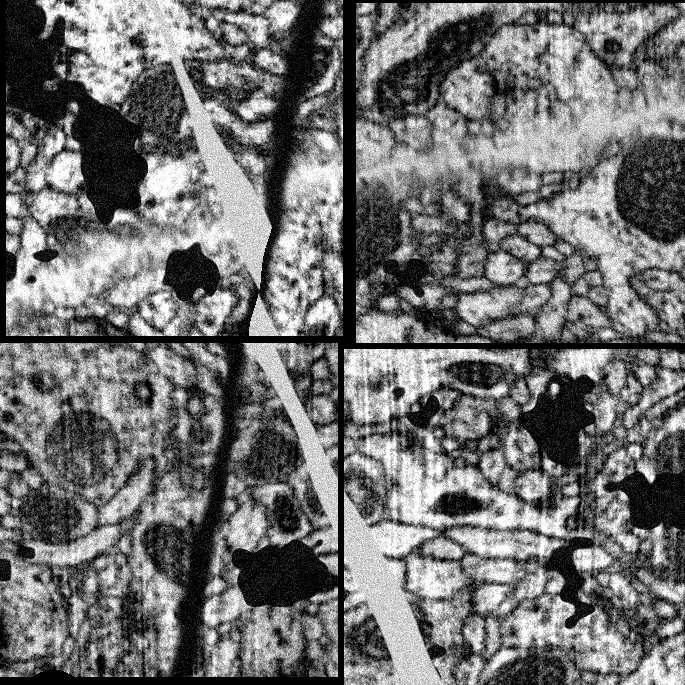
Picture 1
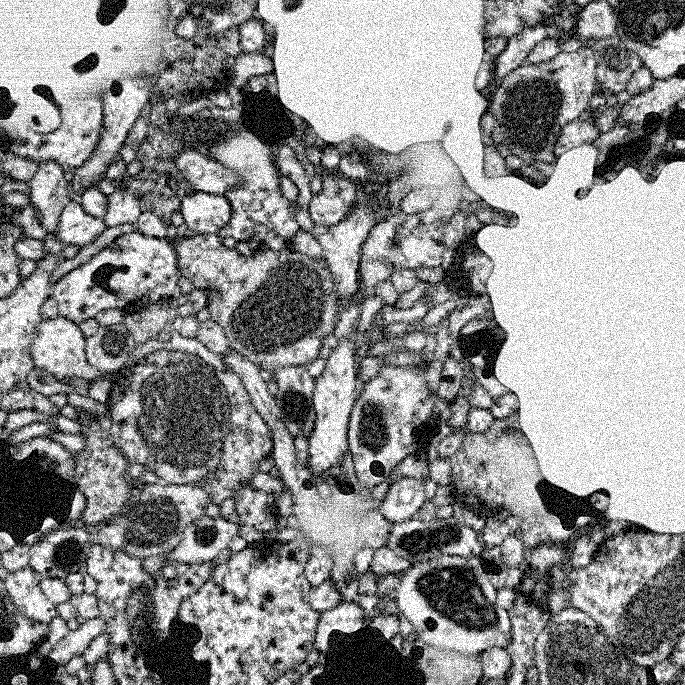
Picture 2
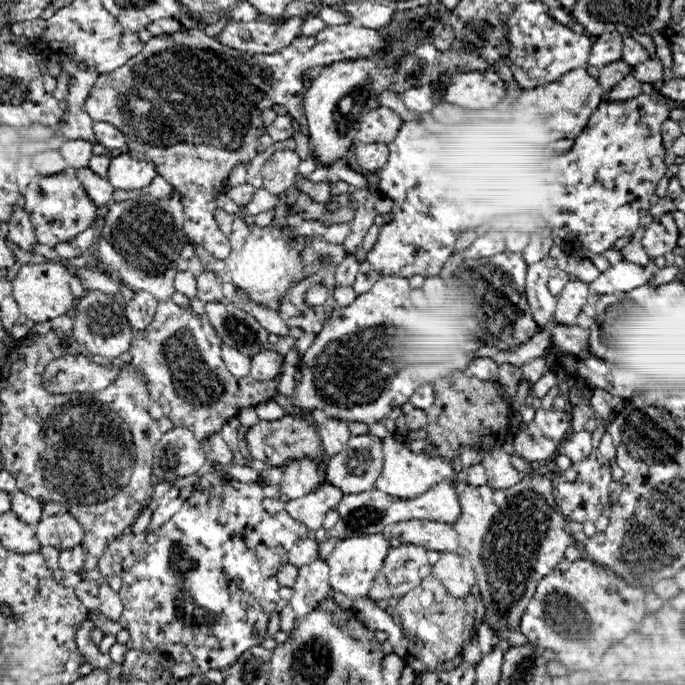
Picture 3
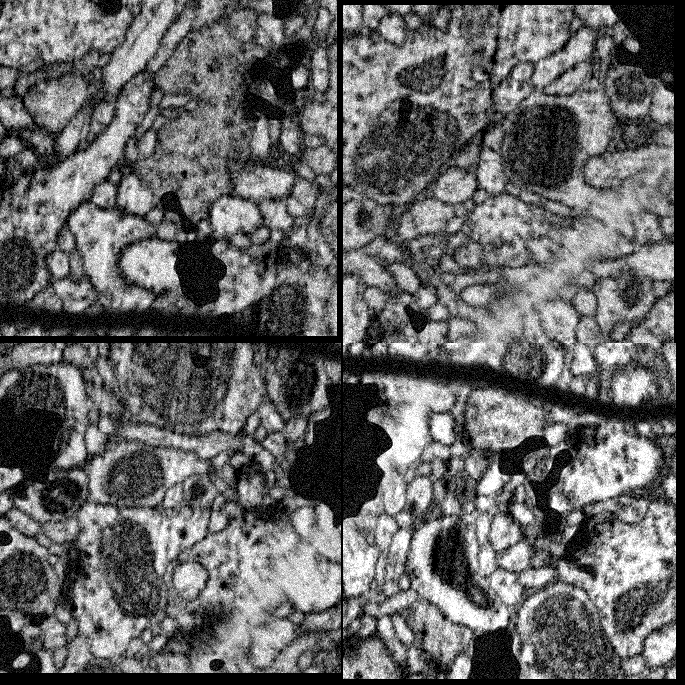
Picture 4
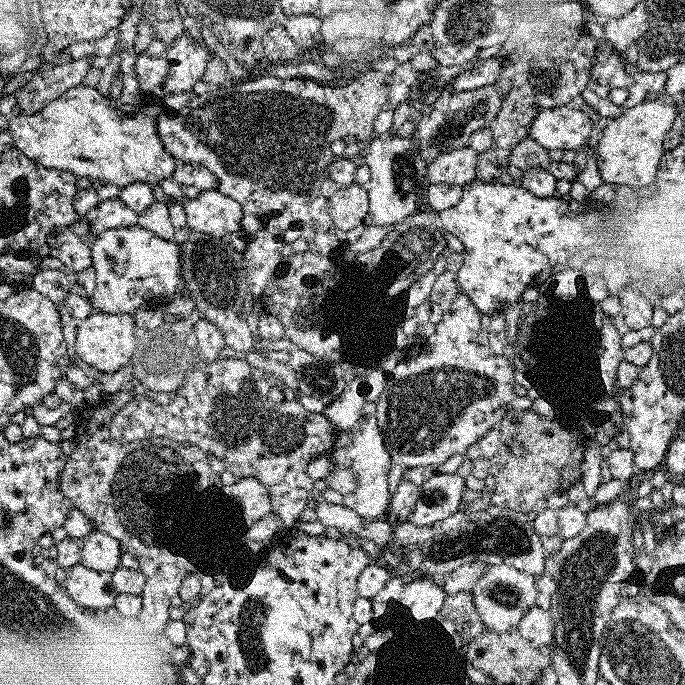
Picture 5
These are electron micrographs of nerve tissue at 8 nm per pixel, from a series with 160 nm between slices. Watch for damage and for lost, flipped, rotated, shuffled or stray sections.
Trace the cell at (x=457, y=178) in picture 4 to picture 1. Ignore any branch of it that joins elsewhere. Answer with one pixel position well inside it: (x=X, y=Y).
(x=367, y=143)

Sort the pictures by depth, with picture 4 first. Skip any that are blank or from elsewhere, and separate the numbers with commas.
4, 2, 5, 3, 1

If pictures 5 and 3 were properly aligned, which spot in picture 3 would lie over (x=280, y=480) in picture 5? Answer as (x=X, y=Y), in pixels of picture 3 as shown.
(x=211, y=440)

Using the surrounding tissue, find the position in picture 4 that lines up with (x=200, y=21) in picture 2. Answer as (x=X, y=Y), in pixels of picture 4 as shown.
(x=229, y=3)

